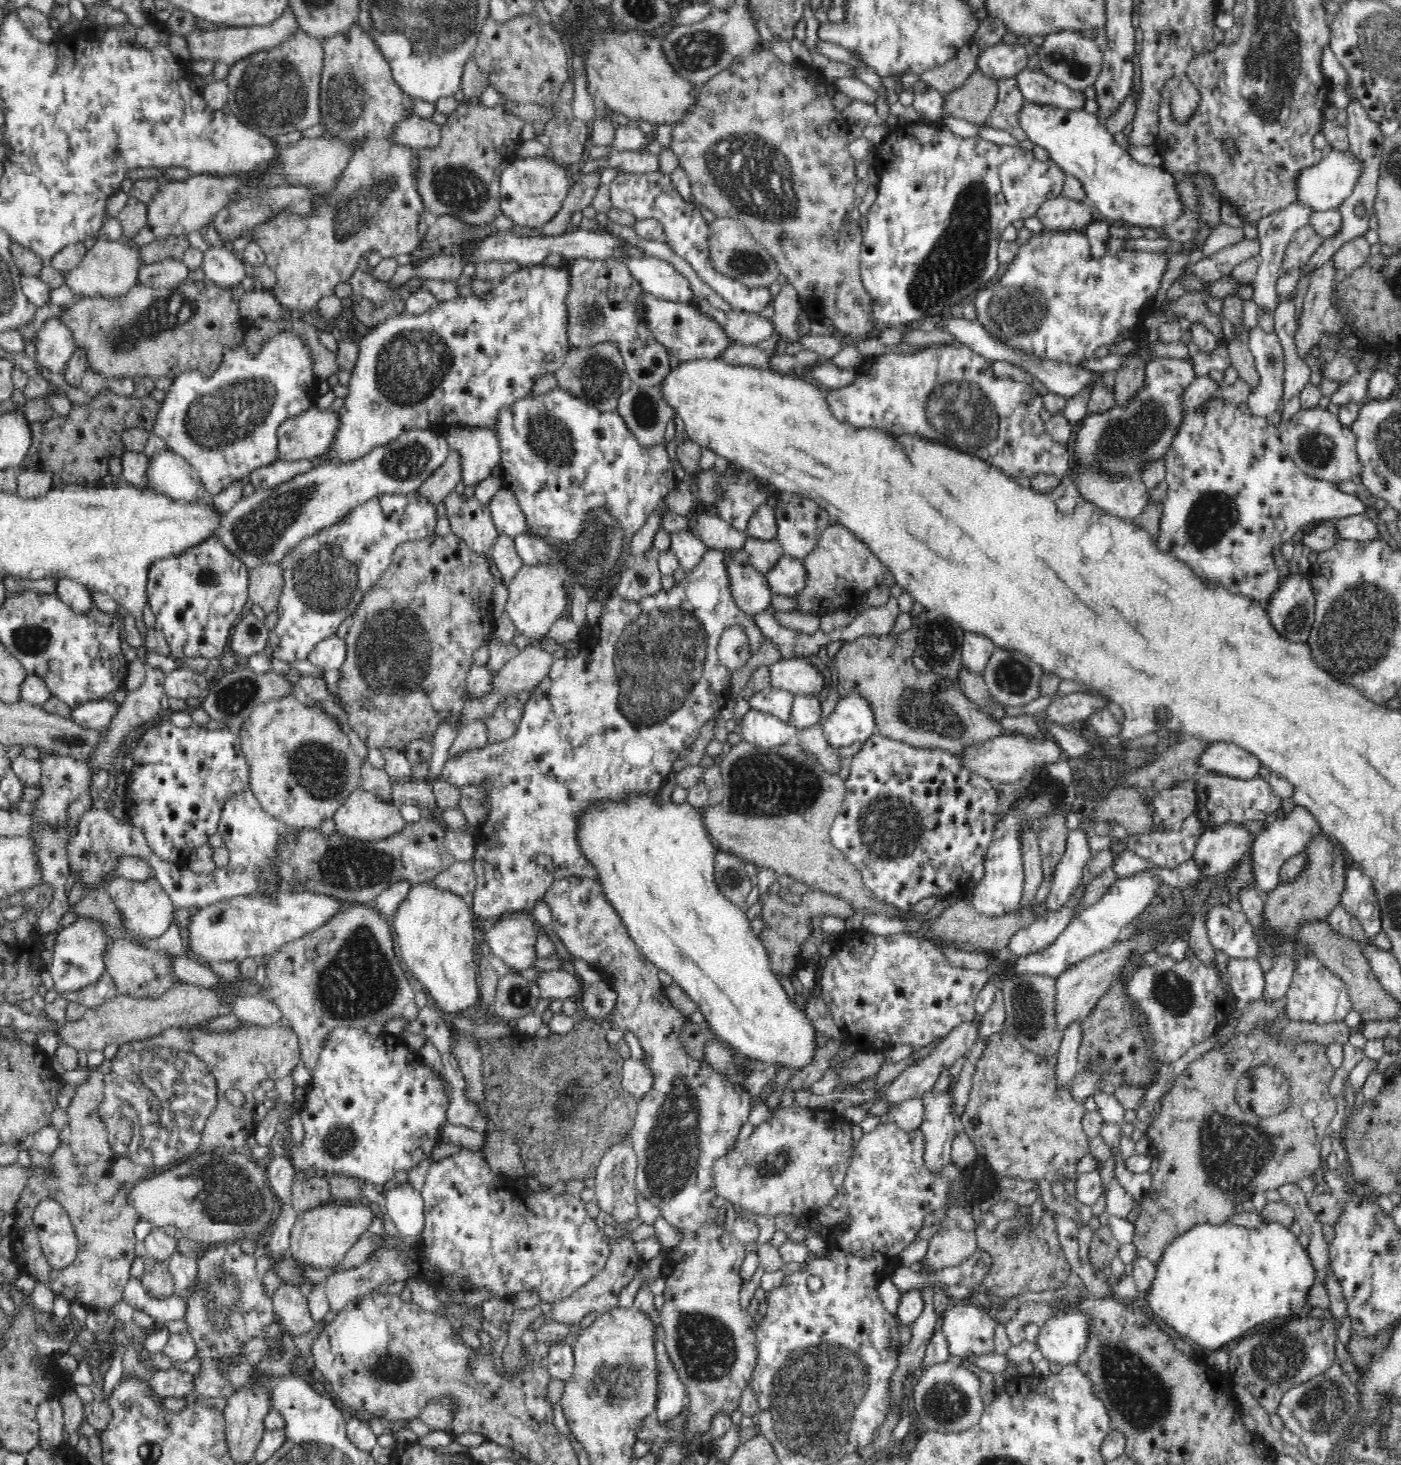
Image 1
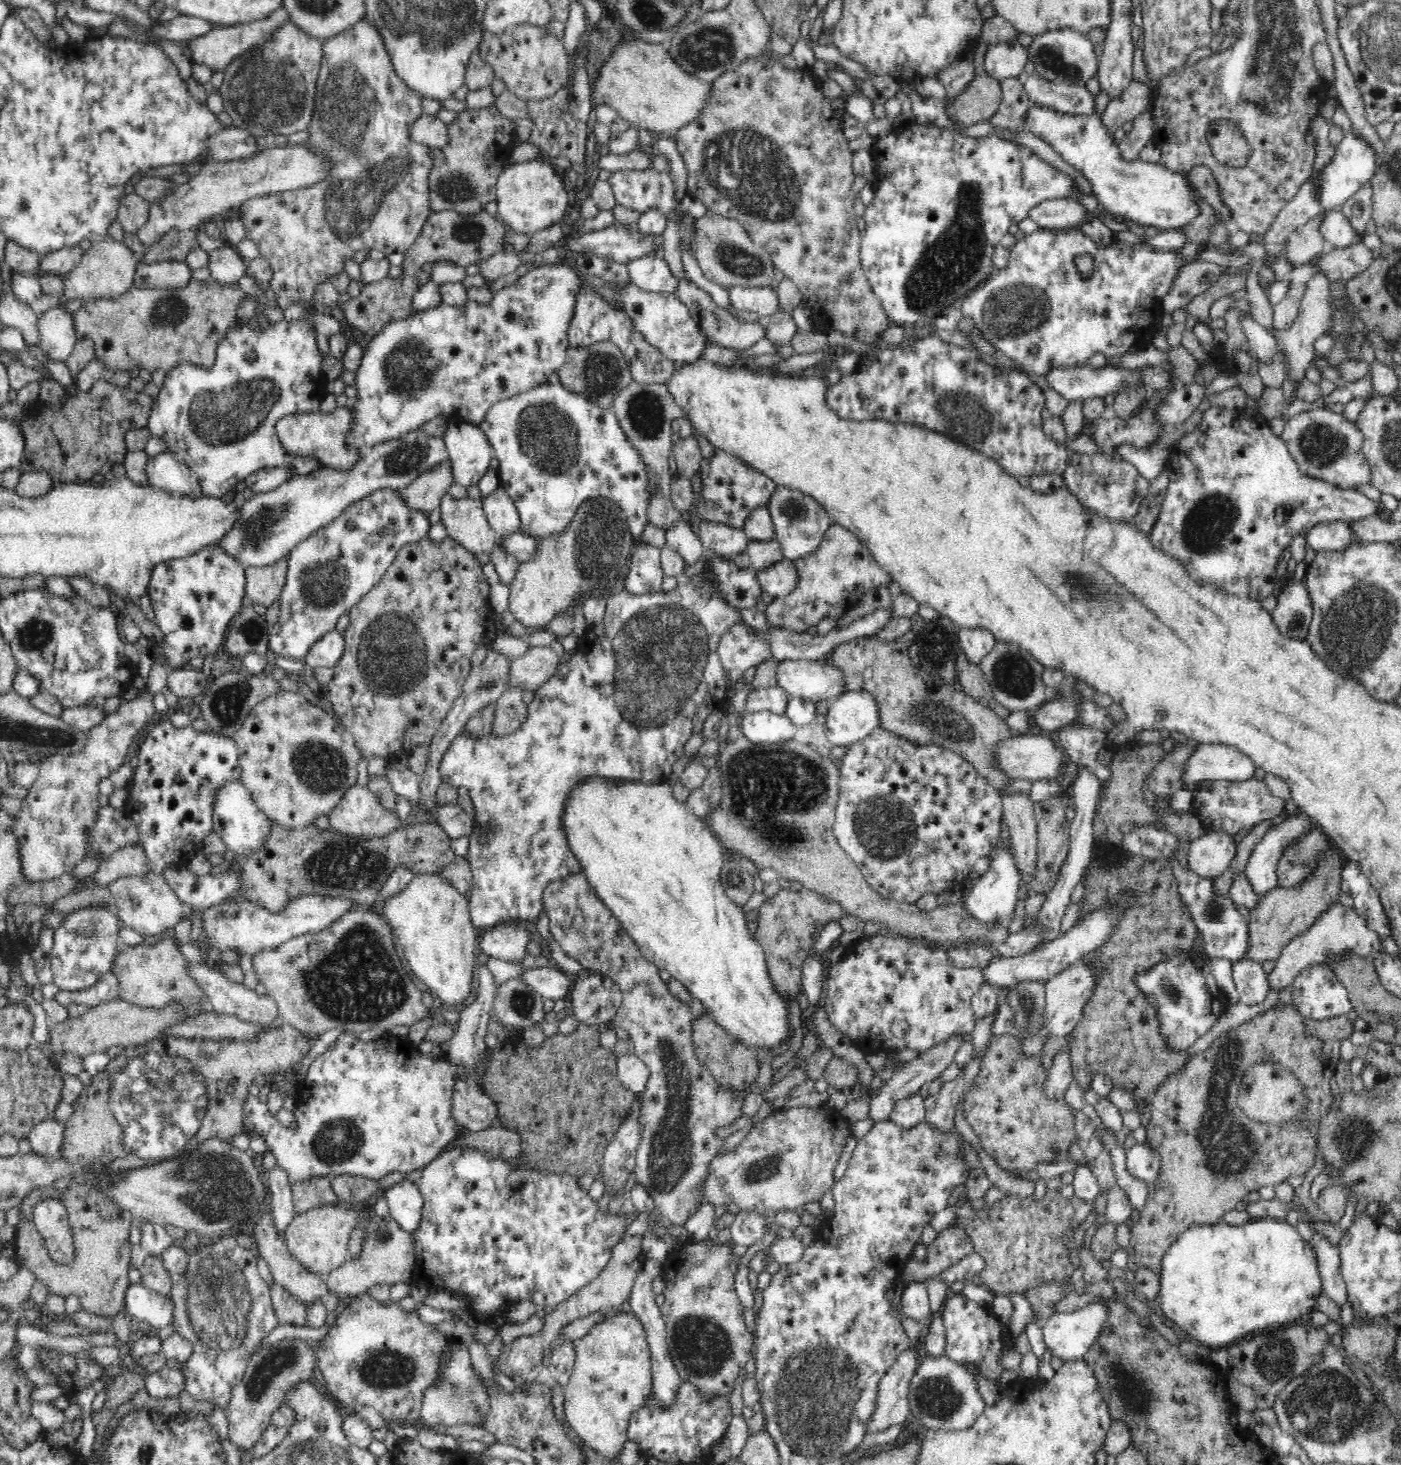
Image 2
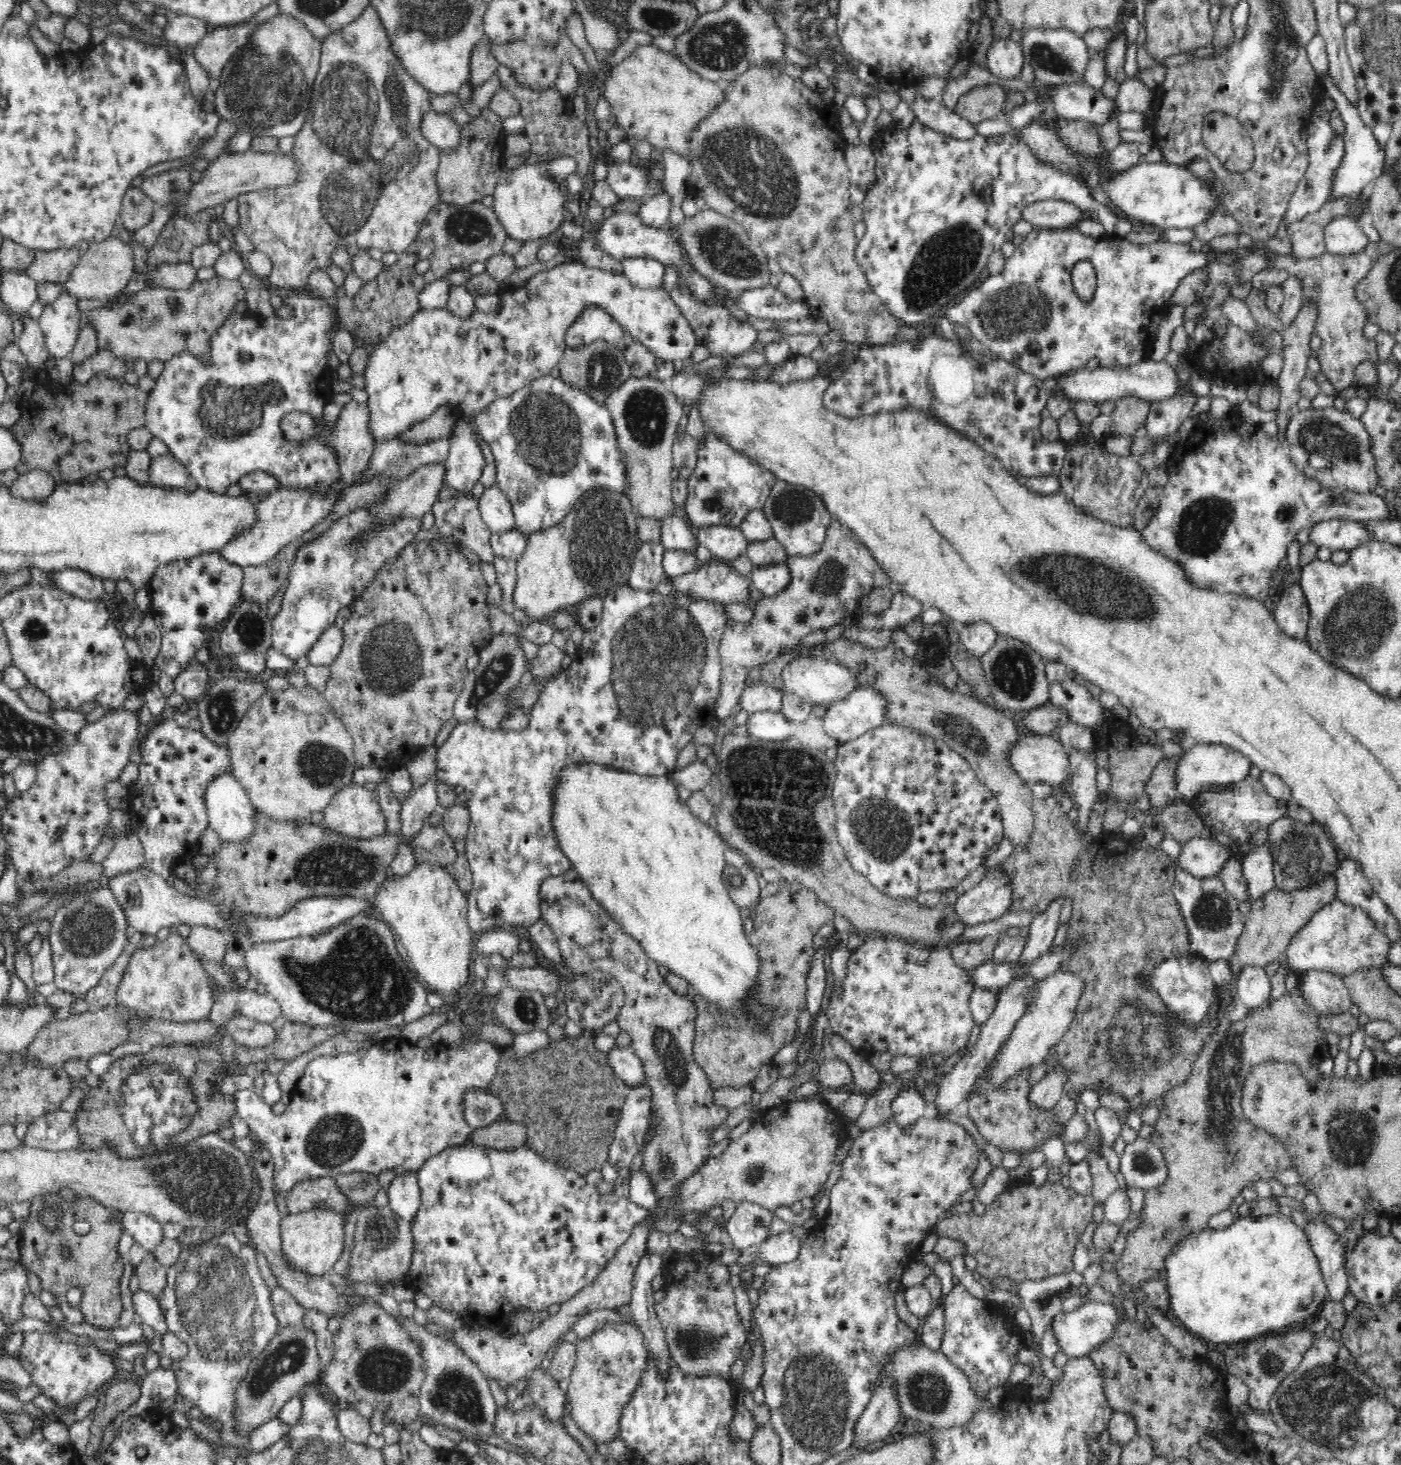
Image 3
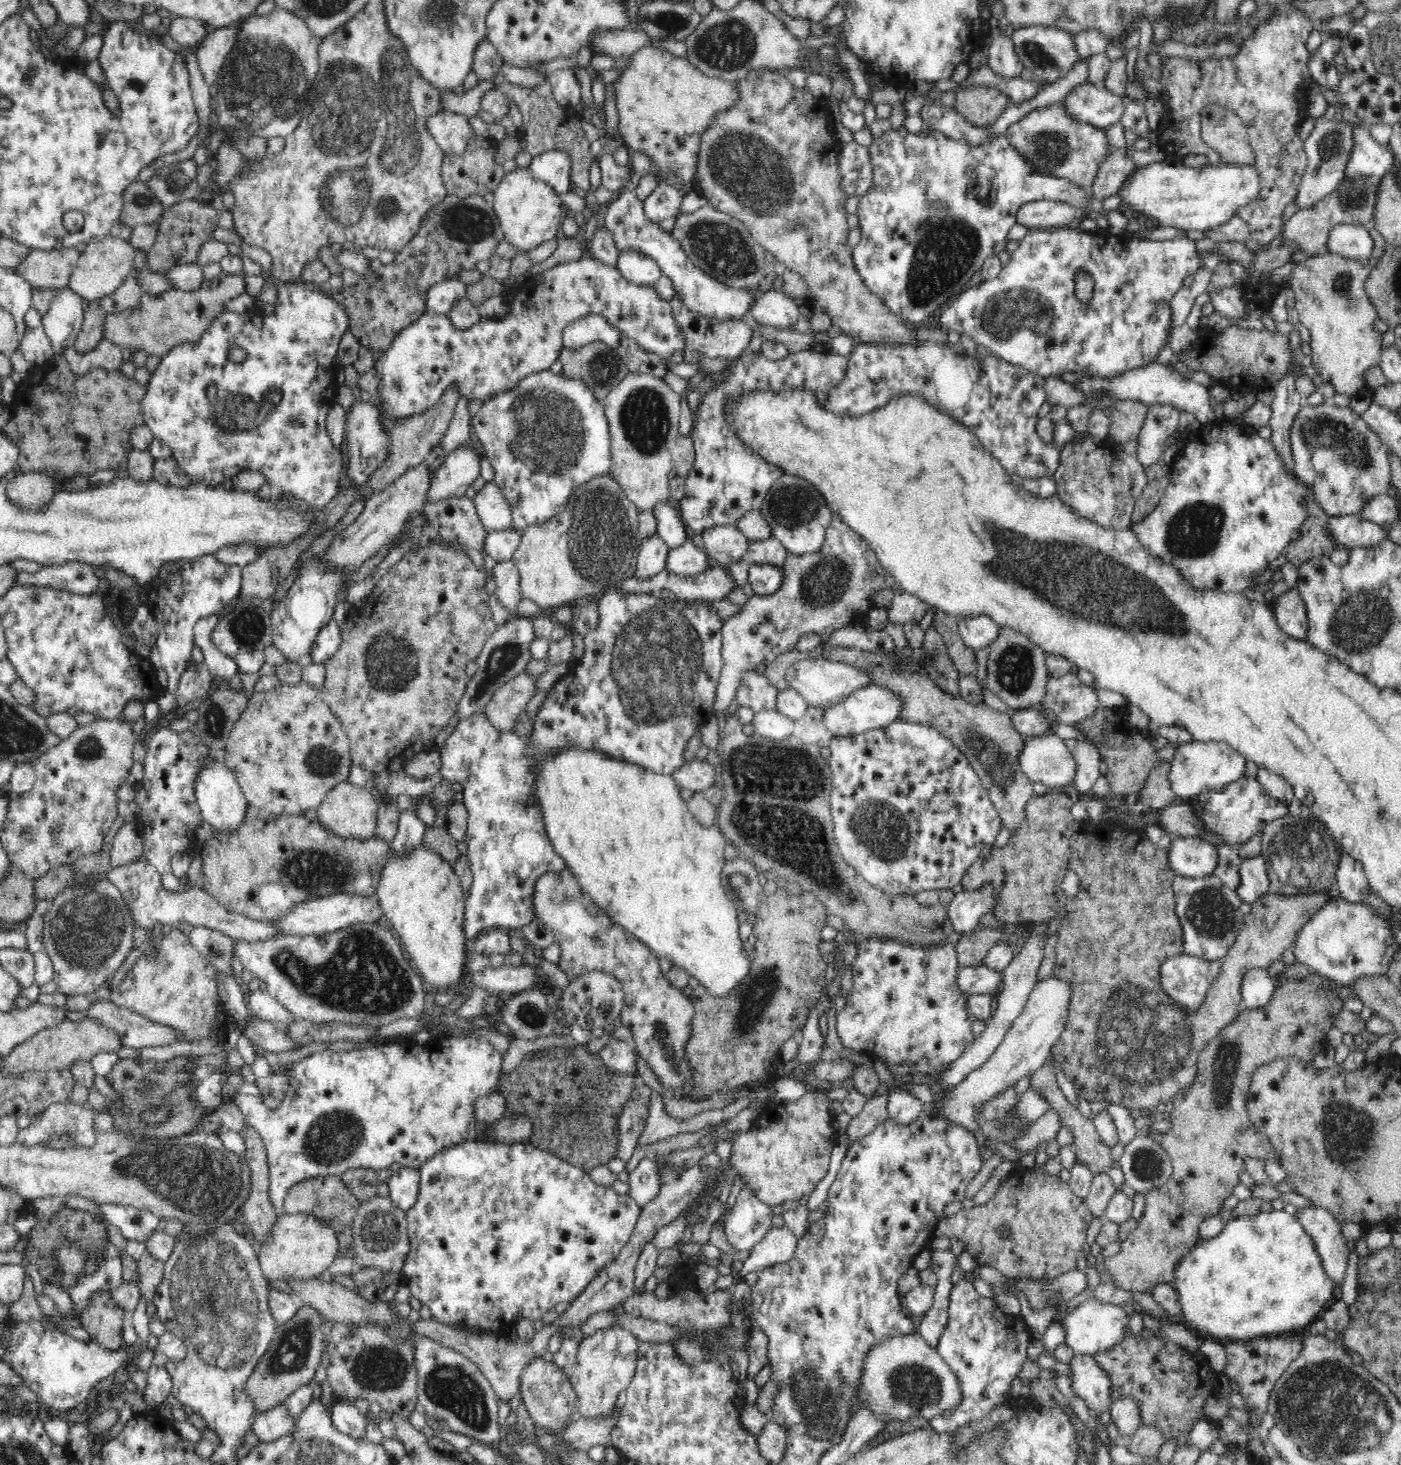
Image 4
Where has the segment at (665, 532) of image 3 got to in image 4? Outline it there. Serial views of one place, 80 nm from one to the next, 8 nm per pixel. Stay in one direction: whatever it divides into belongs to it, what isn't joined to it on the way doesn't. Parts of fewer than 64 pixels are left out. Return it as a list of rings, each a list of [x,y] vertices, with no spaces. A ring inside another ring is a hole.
[[[673,501],[658,503],[652,512],[656,518],[657,534],[670,549],[676,549],[688,542],[686,528],[682,524],[679,509]]]

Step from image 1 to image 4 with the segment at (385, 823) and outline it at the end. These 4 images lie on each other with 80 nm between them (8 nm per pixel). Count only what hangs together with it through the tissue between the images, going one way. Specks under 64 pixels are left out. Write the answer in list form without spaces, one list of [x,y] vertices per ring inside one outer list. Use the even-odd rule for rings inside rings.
[[[342,782],[326,794],[326,798],[317,808],[318,821],[326,829],[335,835],[352,839],[371,839],[377,836],[379,804],[376,796],[370,794],[365,787]]]

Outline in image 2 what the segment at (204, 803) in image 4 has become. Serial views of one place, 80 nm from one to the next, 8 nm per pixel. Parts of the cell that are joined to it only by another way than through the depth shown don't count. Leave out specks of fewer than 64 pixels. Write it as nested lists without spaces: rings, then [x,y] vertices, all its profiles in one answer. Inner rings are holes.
[[[230,782],[216,794],[216,805],[213,806],[213,830],[224,842],[226,848],[236,856],[255,853],[263,847],[263,841],[271,833],[271,824],[274,822],[265,812],[262,812],[254,803],[250,792],[241,782]]]

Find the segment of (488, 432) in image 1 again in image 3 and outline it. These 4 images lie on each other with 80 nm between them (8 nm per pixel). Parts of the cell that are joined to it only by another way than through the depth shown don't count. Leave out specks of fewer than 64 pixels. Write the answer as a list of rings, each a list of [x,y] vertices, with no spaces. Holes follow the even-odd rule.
[[[458,420],[456,424],[452,424],[448,440],[450,447],[444,462],[444,485],[454,488],[457,494],[462,496],[466,490],[474,488],[487,465],[479,443],[482,438],[470,423]]]

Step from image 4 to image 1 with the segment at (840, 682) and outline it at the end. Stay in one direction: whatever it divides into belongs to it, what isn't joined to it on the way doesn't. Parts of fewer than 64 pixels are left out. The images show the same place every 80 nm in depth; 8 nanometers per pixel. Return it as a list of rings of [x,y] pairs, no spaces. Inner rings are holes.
[[[782,658],[768,666],[770,688],[800,694],[819,694],[824,690],[824,676],[818,667],[802,658]]]

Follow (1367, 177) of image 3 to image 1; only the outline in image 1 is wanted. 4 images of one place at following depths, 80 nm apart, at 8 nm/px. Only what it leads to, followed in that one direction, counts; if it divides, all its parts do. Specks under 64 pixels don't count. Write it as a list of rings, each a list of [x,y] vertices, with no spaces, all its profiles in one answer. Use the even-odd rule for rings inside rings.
[[[1332,150],[1318,164],[1298,172],[1297,179],[1294,180],[1294,184],[1297,184],[1296,201],[1312,211],[1338,209],[1342,202],[1352,194],[1361,171],[1361,164],[1354,159],[1350,150],[1346,152]]]

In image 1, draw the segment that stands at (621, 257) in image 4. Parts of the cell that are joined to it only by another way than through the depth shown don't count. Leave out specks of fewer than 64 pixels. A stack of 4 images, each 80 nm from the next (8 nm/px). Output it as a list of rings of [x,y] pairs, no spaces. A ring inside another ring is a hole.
[[[657,257],[630,258],[619,260],[632,274],[632,277],[646,292],[660,300],[670,300],[678,304],[692,304],[694,293],[688,278],[685,278],[676,268]]]

